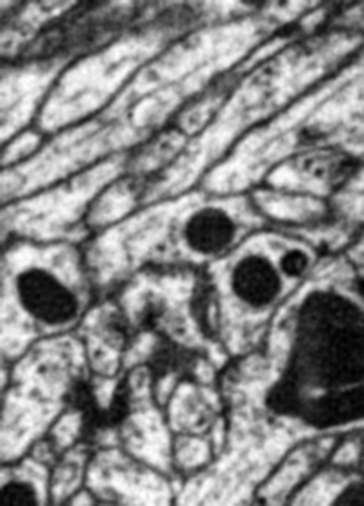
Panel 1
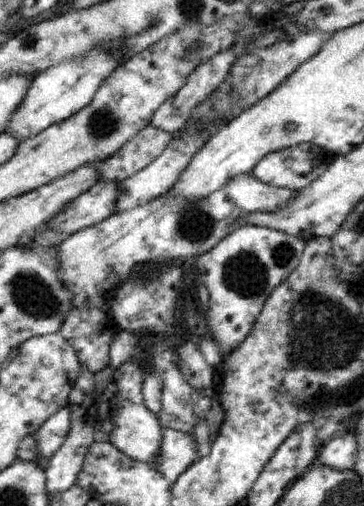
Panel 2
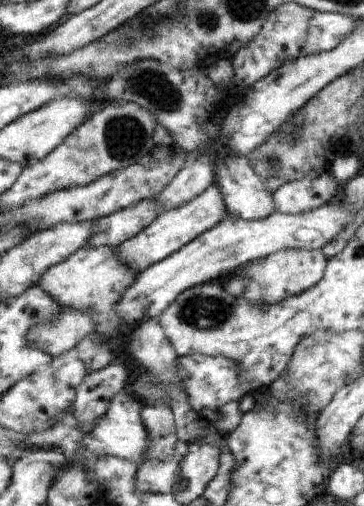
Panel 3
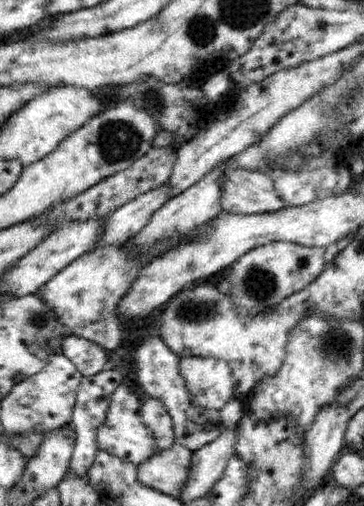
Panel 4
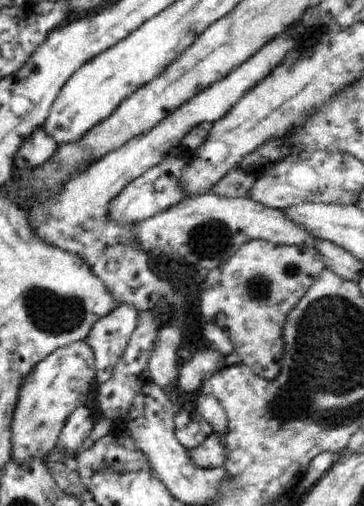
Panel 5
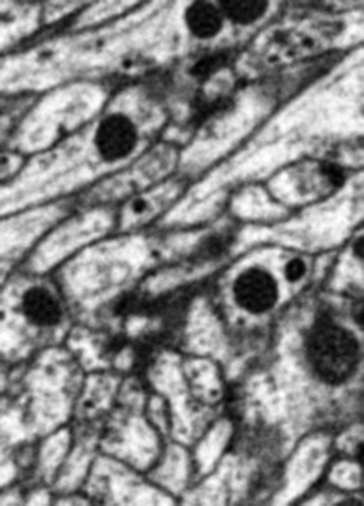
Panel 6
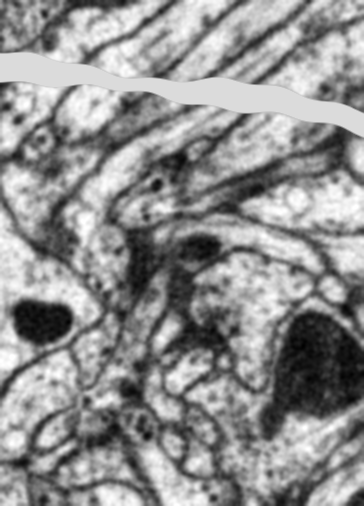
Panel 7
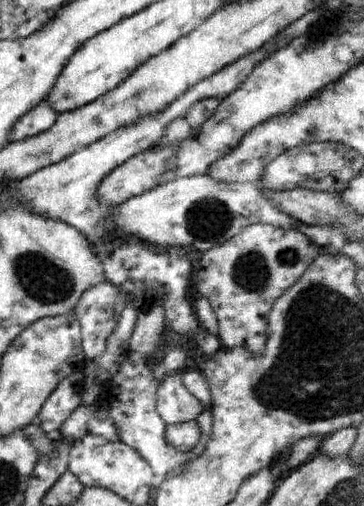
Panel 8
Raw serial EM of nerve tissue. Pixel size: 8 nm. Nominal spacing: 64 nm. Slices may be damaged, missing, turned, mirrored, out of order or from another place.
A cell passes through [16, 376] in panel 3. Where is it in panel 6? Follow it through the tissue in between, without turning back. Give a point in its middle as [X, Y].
[30, 314]

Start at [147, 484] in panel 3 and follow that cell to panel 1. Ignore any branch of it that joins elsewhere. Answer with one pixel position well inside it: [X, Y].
[192, 454]

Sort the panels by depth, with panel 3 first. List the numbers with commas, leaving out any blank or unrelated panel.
3, 4, 6, 2, 1, 8, 5, 7

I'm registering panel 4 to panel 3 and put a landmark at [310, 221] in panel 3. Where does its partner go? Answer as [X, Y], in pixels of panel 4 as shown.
[318, 216]

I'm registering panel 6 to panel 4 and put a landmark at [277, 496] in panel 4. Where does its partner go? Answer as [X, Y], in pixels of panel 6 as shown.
[271, 497]

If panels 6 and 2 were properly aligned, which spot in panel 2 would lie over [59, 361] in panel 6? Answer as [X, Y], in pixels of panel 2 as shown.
[53, 348]

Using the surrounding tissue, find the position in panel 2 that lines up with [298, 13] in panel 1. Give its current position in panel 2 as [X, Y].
[275, 5]

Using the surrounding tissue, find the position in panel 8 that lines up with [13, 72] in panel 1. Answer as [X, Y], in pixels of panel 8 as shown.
[23, 51]

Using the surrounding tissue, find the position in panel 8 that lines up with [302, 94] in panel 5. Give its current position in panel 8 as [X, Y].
[309, 81]

